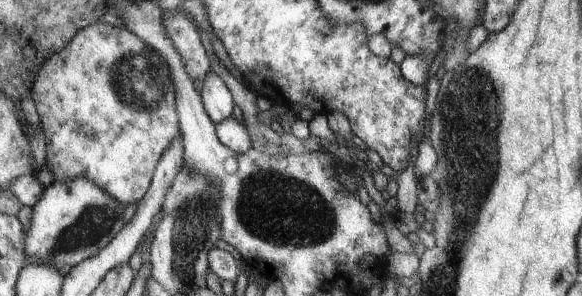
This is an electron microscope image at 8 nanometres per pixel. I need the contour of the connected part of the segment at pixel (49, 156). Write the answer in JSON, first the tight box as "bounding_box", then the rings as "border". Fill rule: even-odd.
{"bounding_box":[28,21,179,206],"border":[[[98,21],[80,29],[66,46],[63,46],[58,53],[51,54],[40,65],[33,78],[28,96],[32,99],[39,114],[39,122],[45,138],[44,164],[53,176],[52,182],[60,179],[68,180],[76,176],[84,177],[94,181],[94,184],[100,185],[100,188],[103,188],[124,206],[130,202],[138,202],[147,192],[152,173],[155,172],[155,166],[159,162],[159,156],[170,144],[172,138],[179,136],[179,117],[178,111],[175,109],[175,85],[171,79],[169,66],[147,43],[142,42],[134,33],[126,30],[123,26],[112,27]]]}

